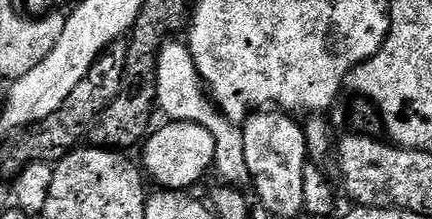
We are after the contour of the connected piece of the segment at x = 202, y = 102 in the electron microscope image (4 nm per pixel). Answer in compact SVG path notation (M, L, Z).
M170 38L162 44L157 58L157 109L171 122L192 123L212 132L212 140L216 144L213 169L223 183L235 188L242 188L250 182L248 165L244 158L244 140L242 131L235 123L229 122L225 114L214 105L209 93L202 83L194 57L189 47L178 42L179 39Z

